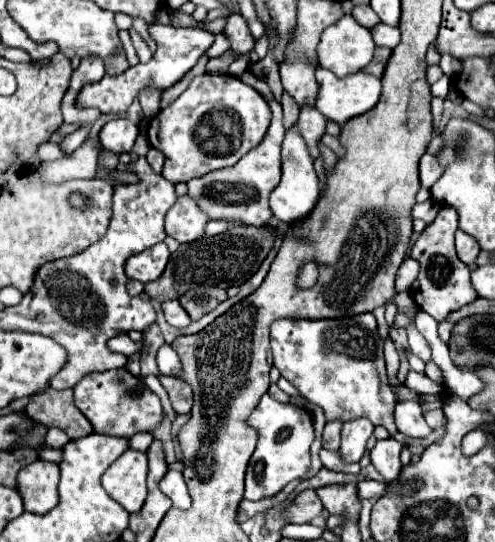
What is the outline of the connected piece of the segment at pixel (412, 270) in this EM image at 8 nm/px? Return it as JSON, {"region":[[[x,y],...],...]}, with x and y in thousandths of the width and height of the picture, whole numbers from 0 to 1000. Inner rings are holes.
{"region":[[[822,476],[822,480],[810,487],[810,494],[806,494],[802,509],[798,509],[798,531],[802,531],[802,539],[822,539],[822,535],[830,531],[830,524],[838,520],[842,506],[846,506],[846,487],[842,487],[842,480]]]}

